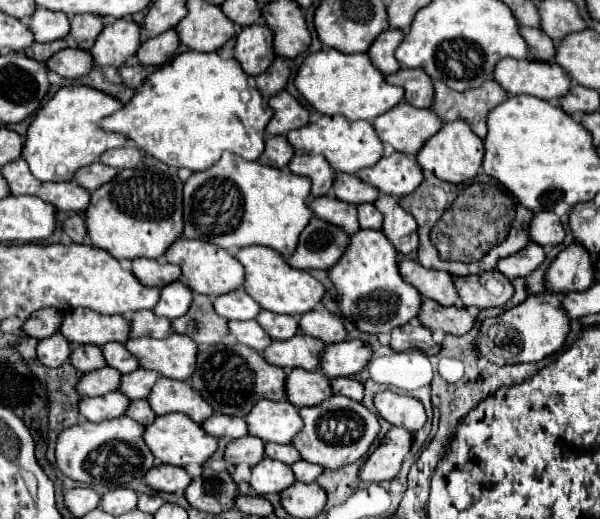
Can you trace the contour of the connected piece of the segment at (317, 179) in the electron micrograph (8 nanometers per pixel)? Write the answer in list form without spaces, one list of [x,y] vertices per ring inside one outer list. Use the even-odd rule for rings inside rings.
[[[295,155],[289,163],[289,169],[295,175],[311,179],[311,195],[327,195],[333,183],[333,169],[321,155]]]

